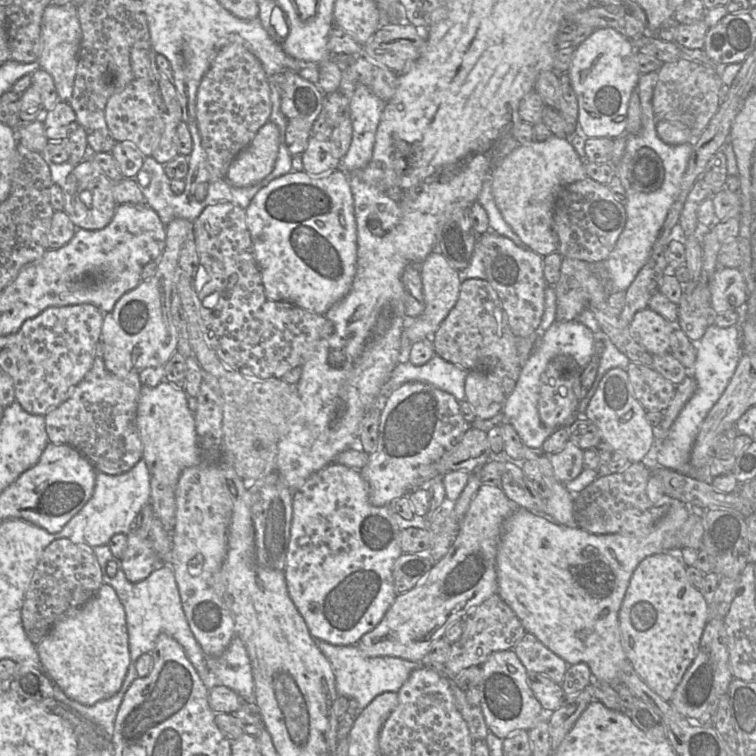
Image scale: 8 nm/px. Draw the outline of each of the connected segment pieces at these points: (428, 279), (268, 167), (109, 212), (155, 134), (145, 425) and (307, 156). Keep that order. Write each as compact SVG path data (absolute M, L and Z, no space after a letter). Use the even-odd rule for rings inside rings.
M431 252L421 263L420 276L425 308L418 317L406 319L406 325L401 339L401 361L408 360L408 350L412 344L426 338L432 338L451 309L455 306L462 282L460 273L447 262L442 254L436 252Z
M268 121L232 161L226 180L235 187L259 183L274 168L280 143L278 127Z
M85 157L80 163L67 167L62 180L58 179L64 195L64 212L77 228L99 230L106 227L115 213L113 182L104 174L99 165Z
M135 77L123 90L113 94L106 103L105 120L116 142L129 142L144 157L151 156L159 144L164 121L154 100L150 80Z
M165 380L155 387L142 385L136 425L143 445L142 459L151 475L176 485L184 468L196 466L201 462L194 414L188 407L184 389L177 388Z
M311 136L302 154L304 171L313 177L320 177L341 167L341 159L334 154L330 140L322 141Z

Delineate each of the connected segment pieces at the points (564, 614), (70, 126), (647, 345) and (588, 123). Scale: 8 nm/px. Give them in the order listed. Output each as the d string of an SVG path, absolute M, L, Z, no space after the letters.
M671 501L667 513L656 524L653 530L646 536L633 537L624 534L593 534L578 526L563 526L542 514L534 514L524 508L518 508L504 523L502 534L500 536L498 551L496 557L498 590L497 594L507 603L507 605L516 613L521 620L526 632L533 634L552 652L561 657L568 665L580 662L588 664L593 679L605 681L611 685L621 684L619 673L625 662L629 662L621 642L621 632L619 625L619 611L622 606L627 588L630 583L633 572L640 562L647 556L668 552L663 547L663 542L669 536L673 536L687 521L692 508L680 501Z
M58 101L41 117L49 141L67 140L79 126L77 116L69 102Z
M650 307L638 311L629 325L633 338L652 355L671 353L675 325Z
M613 28L595 29L574 51L567 73L578 101L579 131L586 138L616 139L626 133L628 106L640 72L631 40Z

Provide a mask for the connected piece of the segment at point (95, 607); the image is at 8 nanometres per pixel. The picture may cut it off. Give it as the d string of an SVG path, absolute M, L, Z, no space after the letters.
M102 583L82 606L58 619L36 645L47 676L71 699L93 705L116 694L130 664L126 615L114 588Z

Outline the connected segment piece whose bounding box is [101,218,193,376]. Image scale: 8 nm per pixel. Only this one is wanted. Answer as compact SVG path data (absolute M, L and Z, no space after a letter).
M175 218L166 226L164 249L157 260L152 277L123 294L110 312L104 313L101 328L104 363L106 369L126 376L149 366L164 366L177 349L177 331L171 315L171 293L174 274L178 267L179 252L183 243L192 237L193 222Z

